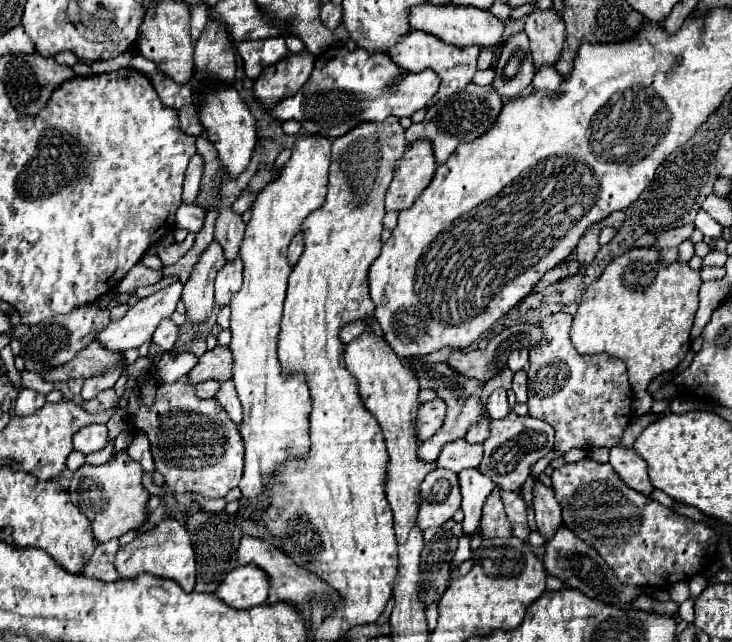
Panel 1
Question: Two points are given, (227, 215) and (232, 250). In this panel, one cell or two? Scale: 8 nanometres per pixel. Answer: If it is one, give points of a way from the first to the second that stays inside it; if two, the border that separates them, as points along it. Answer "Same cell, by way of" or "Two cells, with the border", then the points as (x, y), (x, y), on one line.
Same cell, by way of (232, 225)

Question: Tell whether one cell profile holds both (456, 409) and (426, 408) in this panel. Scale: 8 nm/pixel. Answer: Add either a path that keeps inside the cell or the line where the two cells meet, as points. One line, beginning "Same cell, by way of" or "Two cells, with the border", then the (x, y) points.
Two cells, with the border (420, 442), (430, 439), (437, 431), (441, 430), (445, 422), (446, 403), (441, 398), (437, 398)

